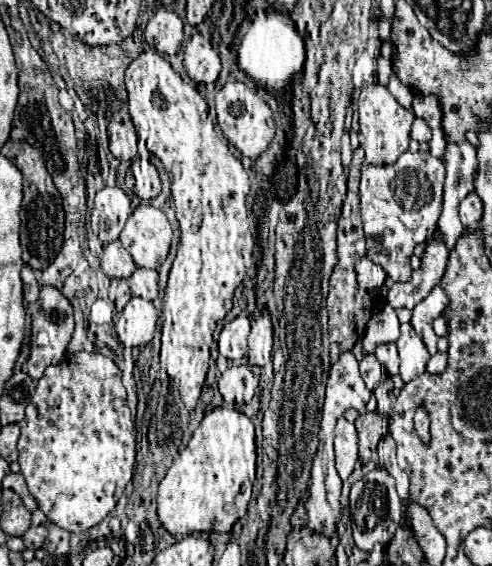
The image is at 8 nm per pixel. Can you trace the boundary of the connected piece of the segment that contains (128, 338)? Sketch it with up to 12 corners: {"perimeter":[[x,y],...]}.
{"perimeter":[[132,297],[116,321],[126,349],[152,341],[156,307]]}

